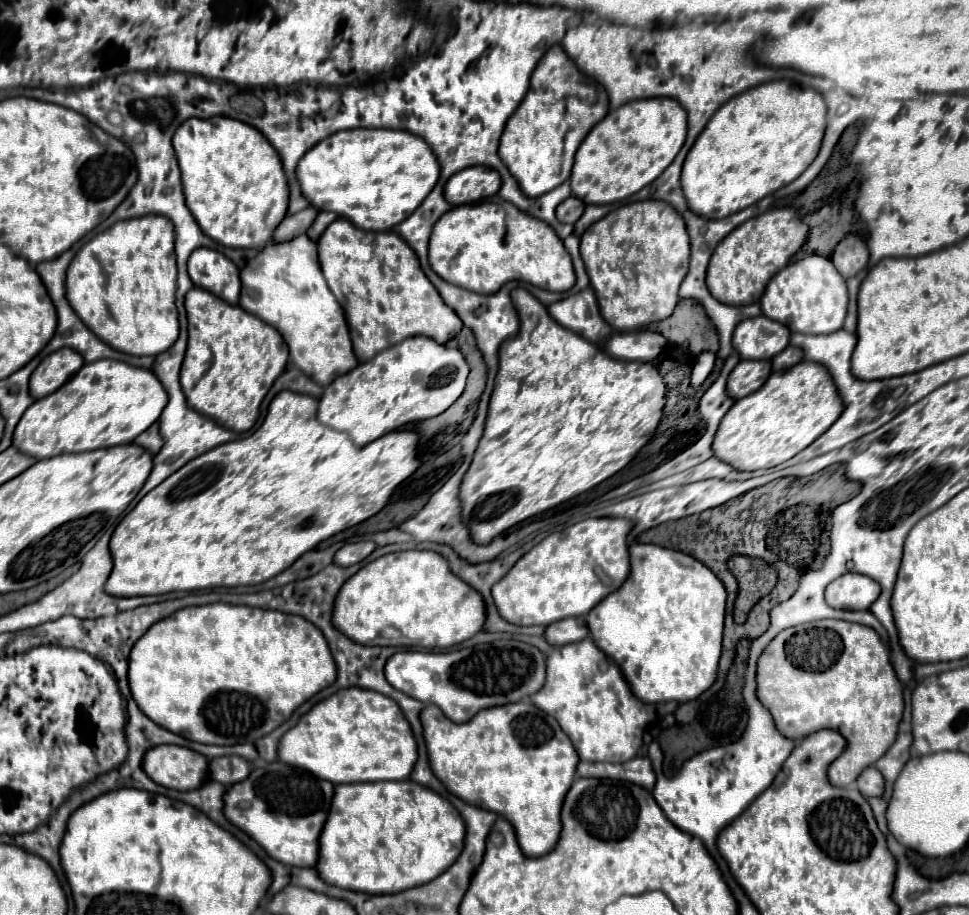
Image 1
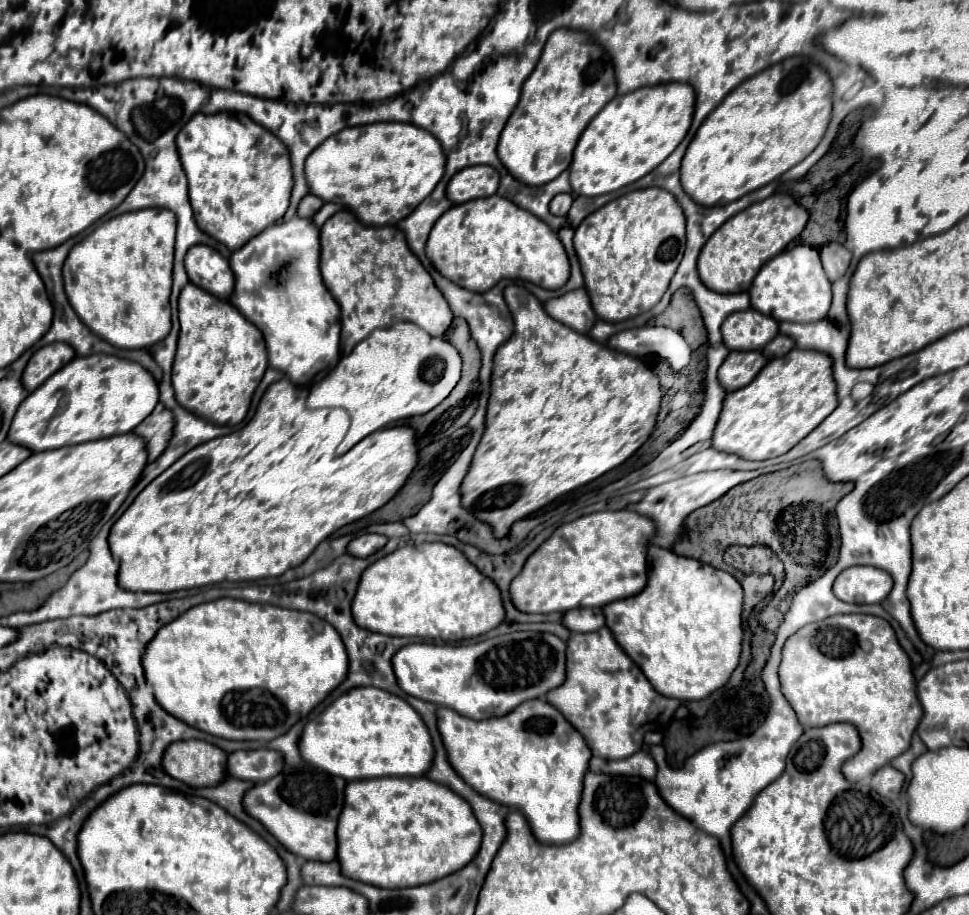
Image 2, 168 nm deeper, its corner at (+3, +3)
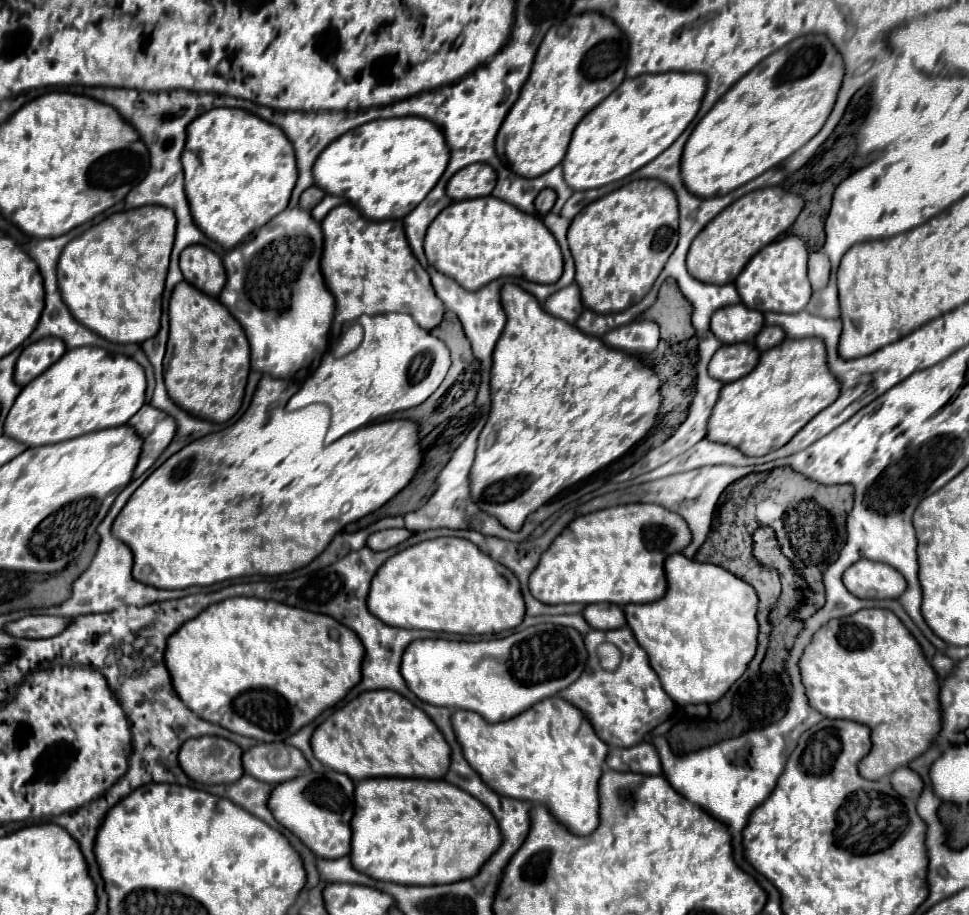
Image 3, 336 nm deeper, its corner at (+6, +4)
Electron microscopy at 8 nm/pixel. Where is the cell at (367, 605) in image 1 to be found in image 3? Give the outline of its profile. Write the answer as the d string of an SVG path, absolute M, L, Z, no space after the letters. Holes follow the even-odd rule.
M437 537L411 545L393 555L371 581L369 611L381 621L403 629L429 629L459 635L493 635L515 629L525 617L525 601L513 571L479 551L475 543L459 537Z

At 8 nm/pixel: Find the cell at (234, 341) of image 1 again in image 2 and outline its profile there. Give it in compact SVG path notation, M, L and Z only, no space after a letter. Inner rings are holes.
M188 284L180 292L178 312L180 338L172 368L176 400L204 420L238 426L246 418L252 394L268 368L268 350L262 332L236 306L200 290L196 284Z

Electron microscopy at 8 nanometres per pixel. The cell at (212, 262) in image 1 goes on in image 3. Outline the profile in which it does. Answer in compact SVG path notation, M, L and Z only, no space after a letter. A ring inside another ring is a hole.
M189 245L189 249L183 249L179 265L185 281L189 281L193 287L209 293L211 297L217 297L221 293L225 285L225 269L221 257L209 247Z

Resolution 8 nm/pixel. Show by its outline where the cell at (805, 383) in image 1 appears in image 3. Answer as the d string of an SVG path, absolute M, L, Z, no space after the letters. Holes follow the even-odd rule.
M819 337L785 339L773 349L763 351L757 367L749 375L741 377L739 381L723 385L719 401L715 403L709 419L707 437L711 441L731 445L749 457L761 457L789 443L803 425L807 425L819 411L823 411L837 397L839 397L839 381L833 377L833 373L827 367L825 343Z

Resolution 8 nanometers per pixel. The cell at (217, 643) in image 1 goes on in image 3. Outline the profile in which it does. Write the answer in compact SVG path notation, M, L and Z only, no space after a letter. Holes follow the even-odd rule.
M233 597L211 605L201 617L187 621L173 637L169 637L165 663L169 665L177 695L201 719L261 743L275 743L287 741L301 727L315 721L325 709L331 709L345 699L345 695L361 681L363 657L365 647L357 633L329 615L257 597Z

